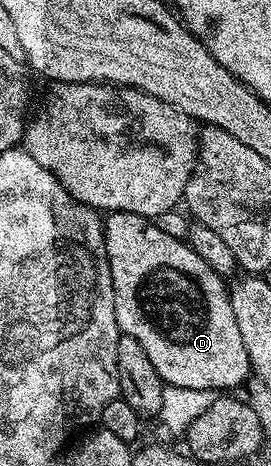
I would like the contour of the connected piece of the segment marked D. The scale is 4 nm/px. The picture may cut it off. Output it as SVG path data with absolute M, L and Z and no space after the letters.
M113 211L103 219L103 244L107 250L109 269L113 277L113 293L115 294L115 316L120 332L133 341L141 344L141 349L153 361L153 369L163 378L164 384L169 387L180 387L181 389L205 389L216 393L227 393L230 387L239 387L246 381L247 375L252 374L249 353L245 353L245 345L241 342L241 332L237 329L237 317L233 317L233 305L231 304L231 292L224 276L218 275L213 268L197 253L193 253L191 246L177 237L169 237L169 233L161 233L154 221L146 219L143 215L129 213L128 211Z

